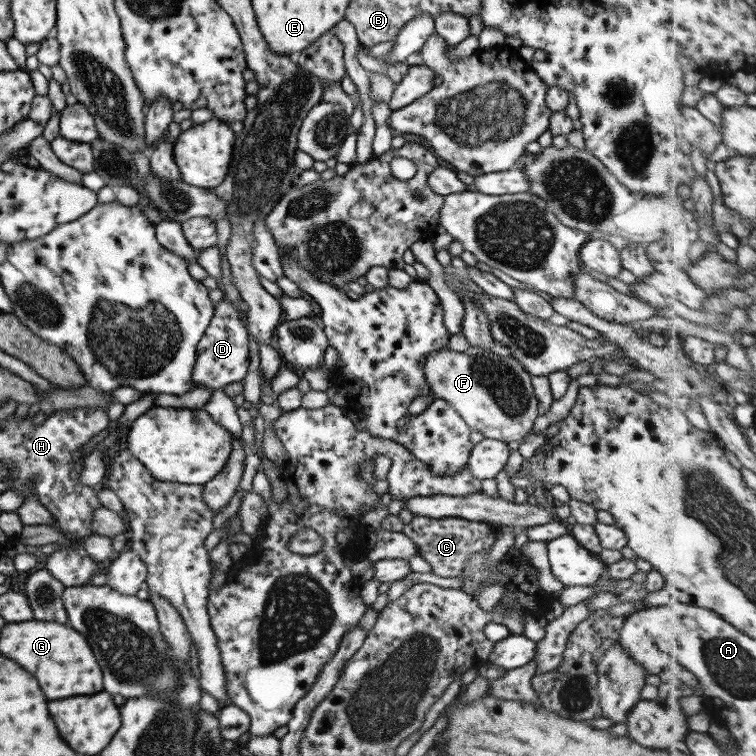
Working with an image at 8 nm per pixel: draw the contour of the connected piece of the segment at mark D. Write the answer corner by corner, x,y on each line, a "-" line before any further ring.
222,299
214,306
214,317
210,320
196,350
196,364
192,372
194,386
212,390
222,389
232,382
243,381
249,365
249,334
246,320
240,319
238,311
229,300

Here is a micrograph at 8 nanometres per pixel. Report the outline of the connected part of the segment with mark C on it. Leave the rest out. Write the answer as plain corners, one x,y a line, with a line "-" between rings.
414,516
401,532
412,540
419,555
430,564
432,573
440,578
460,577
466,569
470,554
489,554
495,543
493,524
460,518
442,518
432,520
424,516

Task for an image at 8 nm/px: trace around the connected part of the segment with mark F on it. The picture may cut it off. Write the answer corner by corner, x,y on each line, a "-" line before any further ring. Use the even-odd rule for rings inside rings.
470,346
464,352
438,350
424,362
424,377
432,396
446,400
472,431
502,442
520,441
529,434
540,412
531,374
516,358
498,356
486,348

